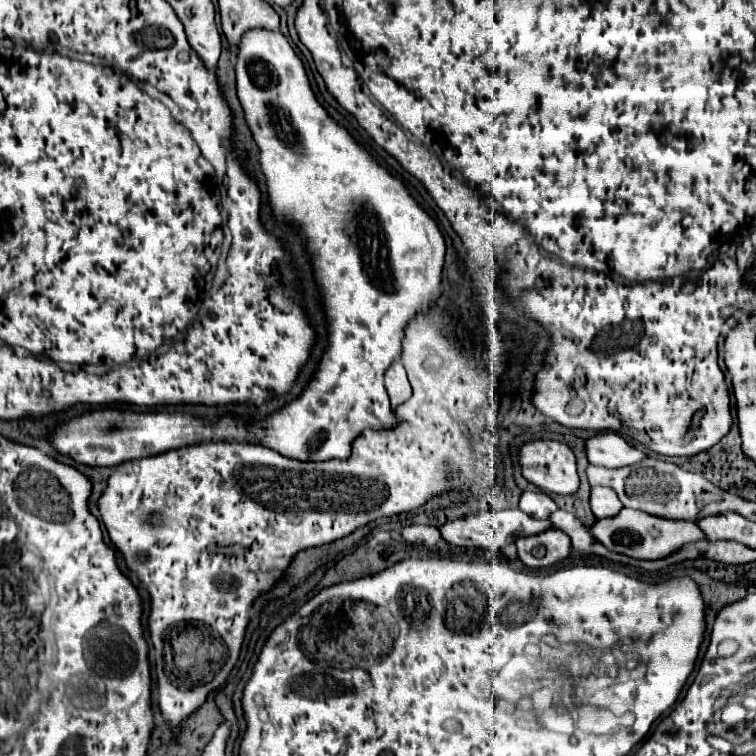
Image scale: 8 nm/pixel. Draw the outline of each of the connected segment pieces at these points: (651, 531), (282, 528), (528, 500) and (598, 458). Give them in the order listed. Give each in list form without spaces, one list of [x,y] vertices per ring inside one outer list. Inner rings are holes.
[[[623,508],[621,514],[617,514],[617,518],[597,520],[591,532],[609,550],[631,556],[631,558],[639,558],[639,560],[661,560],[677,552],[683,544],[705,540],[705,534],[695,522],[673,522],[673,520],[657,518],[653,514],[647,514],[643,510],[633,510],[633,508]]]
[[[433,304],[429,310],[415,314],[403,332],[401,362],[413,388],[413,396],[395,410],[403,424],[397,426],[397,430],[365,430],[361,438],[353,442],[351,458],[313,464],[293,462],[291,458],[281,458],[281,454],[261,446],[211,442],[129,460],[113,468],[105,480],[103,494],[97,500],[99,520],[103,520],[111,544],[123,556],[127,568],[145,584],[151,596],[147,624],[155,648],[157,706],[163,720],[171,726],[171,740],[179,738],[183,722],[205,702],[207,694],[227,680],[239,658],[255,598],[273,590],[277,582],[283,580],[295,554],[345,538],[373,520],[411,512],[427,504],[431,498],[467,490],[475,480],[481,480],[483,474],[477,472],[483,472],[483,468],[489,470],[485,472],[485,484],[489,488],[495,484],[495,462],[491,460],[489,466],[483,464],[475,444],[481,438],[493,436],[491,428],[499,414],[497,390],[491,386],[489,376],[477,376],[475,360],[469,360],[465,328],[459,326],[459,320],[453,314]],[[149,510],[163,510],[161,514],[165,514],[165,522],[161,522],[161,526],[149,526],[149,522],[145,522]],[[189,620],[205,622],[225,638],[225,644],[229,646],[229,662],[225,662],[221,674],[217,674],[209,686],[177,690],[177,686],[169,686],[169,680],[165,680],[163,638],[173,622]]]
[[[523,492],[519,508],[531,518],[545,520],[557,510],[557,504],[545,492]]]
[[[607,432],[587,440],[587,458],[591,464],[605,468],[623,468],[639,464],[647,458],[645,452],[631,446],[623,436]]]

